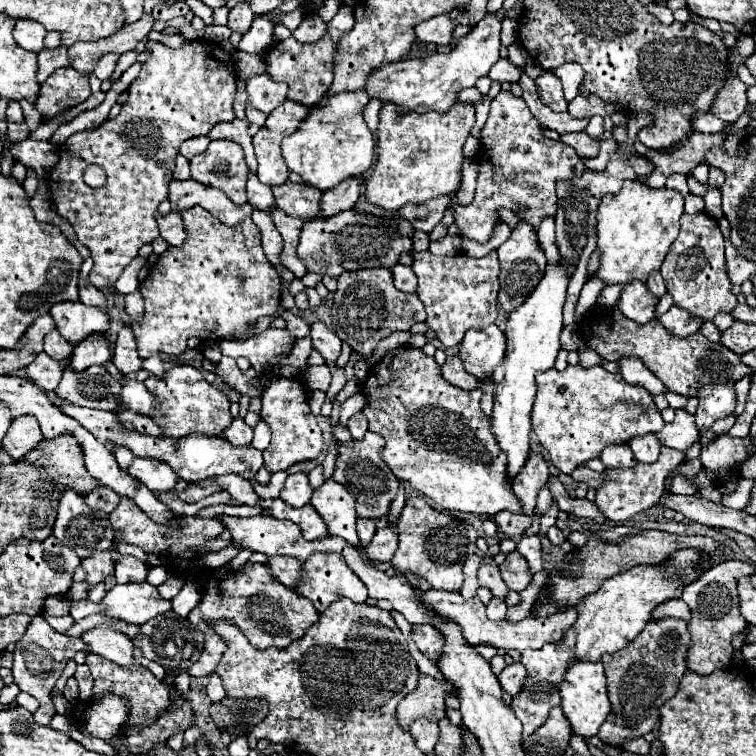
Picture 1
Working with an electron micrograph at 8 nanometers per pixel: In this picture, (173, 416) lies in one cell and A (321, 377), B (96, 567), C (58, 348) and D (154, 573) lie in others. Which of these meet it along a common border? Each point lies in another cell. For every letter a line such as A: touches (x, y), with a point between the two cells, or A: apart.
A: apart
B: apart
C: apart
D: apart

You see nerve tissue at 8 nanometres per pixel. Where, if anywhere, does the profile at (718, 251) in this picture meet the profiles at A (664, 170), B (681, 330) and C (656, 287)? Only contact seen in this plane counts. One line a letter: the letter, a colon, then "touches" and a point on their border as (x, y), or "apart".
A: apart
B: touches (687, 312)
C: touches (663, 281)

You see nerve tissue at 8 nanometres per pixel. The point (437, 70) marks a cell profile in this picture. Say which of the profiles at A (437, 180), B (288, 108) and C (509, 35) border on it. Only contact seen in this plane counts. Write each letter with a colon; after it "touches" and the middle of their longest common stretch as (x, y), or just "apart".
A: touches (420, 112)
B: apart
C: touches (499, 34)

